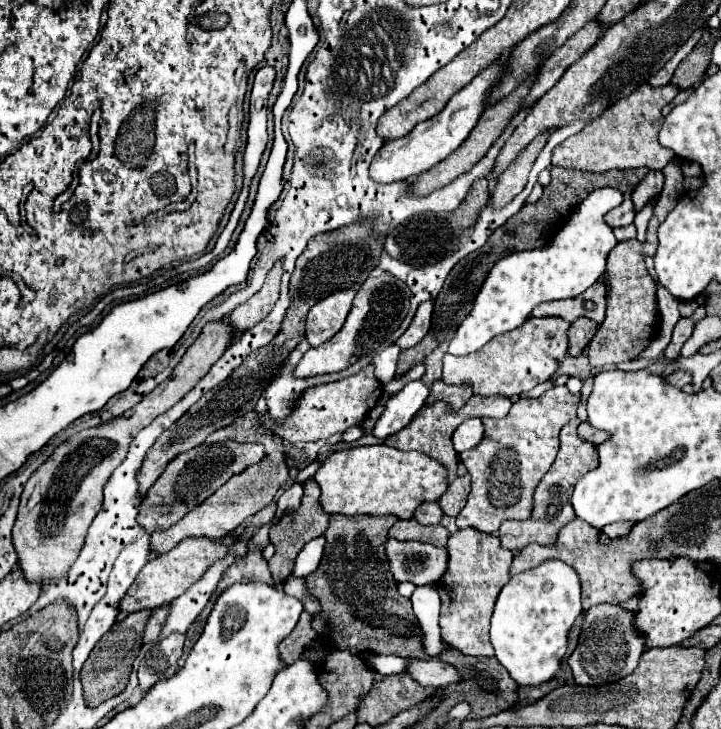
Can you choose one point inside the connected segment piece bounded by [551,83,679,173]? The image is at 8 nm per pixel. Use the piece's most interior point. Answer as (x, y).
(625, 137)

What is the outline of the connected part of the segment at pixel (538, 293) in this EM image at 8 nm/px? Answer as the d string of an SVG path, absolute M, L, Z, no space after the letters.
M597 189L577 205L569 223L549 245L531 251L517 251L499 259L477 293L469 317L455 331L451 355L469 355L495 335L523 325L539 303L577 297L597 283L601 275L605 275L609 251L617 245L613 229L605 223L605 213L619 206L623 199L623 193L617 189Z

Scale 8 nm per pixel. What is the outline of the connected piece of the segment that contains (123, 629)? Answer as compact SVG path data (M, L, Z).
M141 609L141 611L129 613L125 619L117 621L109 633L105 633L99 639L99 643L95 645L95 649L91 651L89 659L85 661L85 665L81 669L83 691L85 691L85 699L89 705L95 707L97 703L103 703L109 697L119 695L127 687L133 661L139 655L139 649L143 645L143 631L145 631L149 617L151 617L151 609Z

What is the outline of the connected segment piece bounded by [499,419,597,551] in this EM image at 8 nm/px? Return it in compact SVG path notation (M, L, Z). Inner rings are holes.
M573 419L571 423L567 423L561 429L561 445L559 445L559 453L557 459L553 461L551 469L543 475L541 483L535 489L533 495L533 513L529 521L505 521L501 523L499 529L499 537L501 537L501 547L509 549L509 551L521 551L525 549L529 543L539 543L539 545L553 545L557 543L557 535L559 529L573 521L575 513L571 507L571 493L573 493L573 485L579 477L583 477L585 473L589 473L591 469L597 467L597 455L595 455L595 445L585 443L583 439L579 439L577 435L577 423L579 419Z

